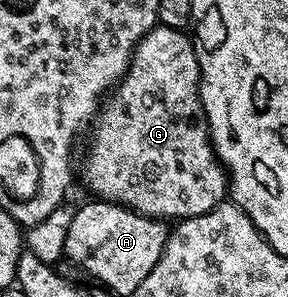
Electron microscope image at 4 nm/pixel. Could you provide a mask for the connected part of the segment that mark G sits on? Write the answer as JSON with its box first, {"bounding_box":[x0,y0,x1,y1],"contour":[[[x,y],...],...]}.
{"bounding_box":[78,23,229,222],"contour":[[[157,23],[156,27],[151,28],[141,38],[138,46],[132,52],[132,61],[128,64],[127,72],[120,79],[120,83],[112,89],[107,99],[103,101],[102,107],[95,117],[94,127],[90,132],[91,136],[92,141],[88,144],[88,153],[84,156],[84,169],[81,172],[79,169],[78,176],[79,179],[80,176],[84,179],[84,184],[92,191],[91,195],[93,197],[109,200],[111,204],[121,204],[123,208],[132,208],[136,212],[141,212],[144,216],[154,217],[155,220],[176,222],[198,214],[206,214],[206,210],[221,204],[229,191],[224,165],[216,157],[216,151],[212,148],[212,139],[208,133],[208,119],[200,101],[200,63],[196,57],[196,45],[193,37],[187,31]]]}

